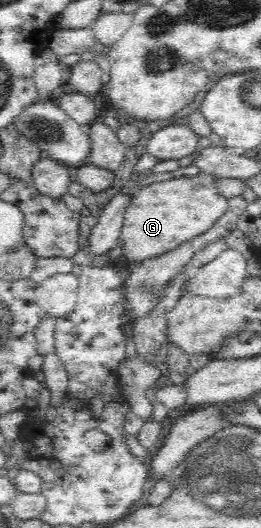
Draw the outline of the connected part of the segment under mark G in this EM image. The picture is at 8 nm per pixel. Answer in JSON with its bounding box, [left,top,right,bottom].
[119,172,229,262]

